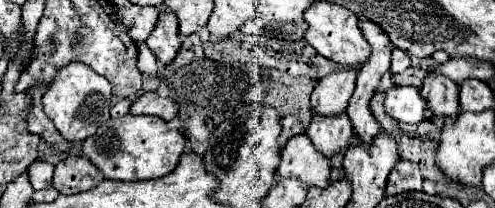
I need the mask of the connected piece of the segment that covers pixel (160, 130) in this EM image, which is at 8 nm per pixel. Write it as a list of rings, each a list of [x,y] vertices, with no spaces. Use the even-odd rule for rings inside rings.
[[[132,116],[106,120],[98,132],[82,142],[82,154],[108,180],[152,180],[170,174],[186,148],[186,136],[158,116]]]

